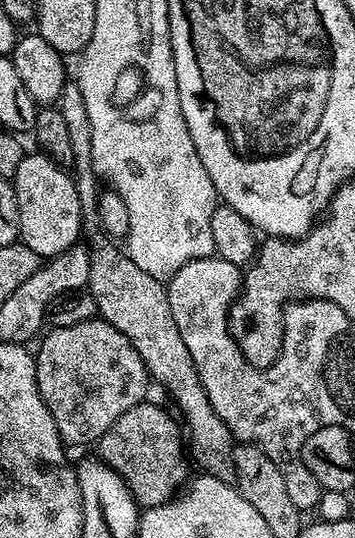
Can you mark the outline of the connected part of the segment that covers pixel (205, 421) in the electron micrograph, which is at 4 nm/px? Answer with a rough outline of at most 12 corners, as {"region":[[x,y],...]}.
{"region":[[76,81],[55,109],[71,139],[87,289],[185,416],[196,469],[237,481],[215,412],[171,316],[166,283],[104,233],[91,119]]}

